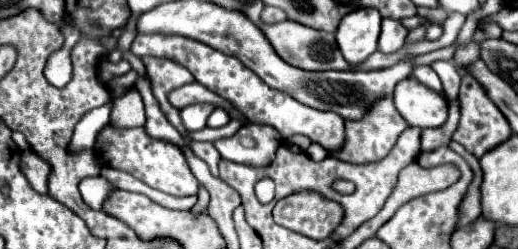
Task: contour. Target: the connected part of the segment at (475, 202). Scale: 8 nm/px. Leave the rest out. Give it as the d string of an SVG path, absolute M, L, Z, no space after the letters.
M451 141L449 146L469 162L469 166L471 166L471 170L475 174L475 178L473 178L473 182L469 186L467 198L461 204L461 222L459 222L459 226L465 226L465 224L469 224L469 222L473 222L475 218L481 216L481 190L479 188L481 188L481 182L483 182L483 170L479 166L479 158L475 158L462 145Z

